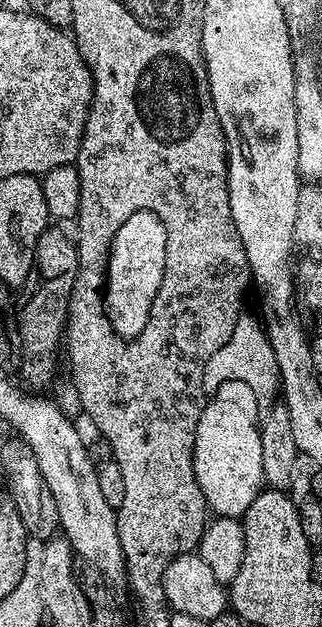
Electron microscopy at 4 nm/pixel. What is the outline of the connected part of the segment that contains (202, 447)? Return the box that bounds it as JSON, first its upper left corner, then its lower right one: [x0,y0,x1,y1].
[194,381,265,518]

